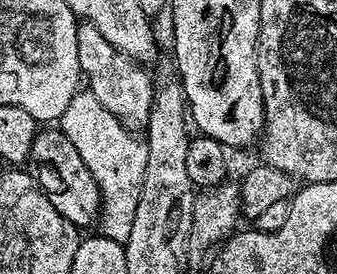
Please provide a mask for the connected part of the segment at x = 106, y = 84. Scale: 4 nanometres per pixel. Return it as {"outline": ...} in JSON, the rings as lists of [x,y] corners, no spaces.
{"outline":[[[84,23],[77,26],[77,46],[79,47],[79,67],[94,102],[107,107],[107,111],[111,111],[111,115],[115,115],[125,129],[144,130],[149,124],[155,88],[155,81],[149,78],[149,73],[145,70],[148,68],[142,67],[127,55],[123,55],[123,51],[111,47],[111,43],[107,43],[107,39],[99,35],[96,27]]]}

